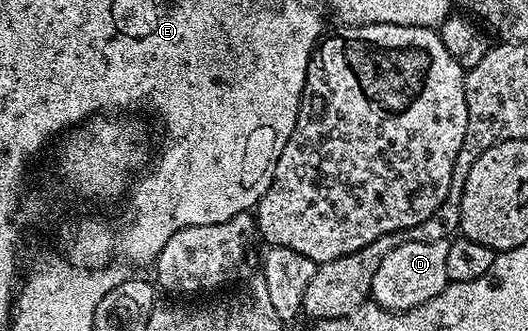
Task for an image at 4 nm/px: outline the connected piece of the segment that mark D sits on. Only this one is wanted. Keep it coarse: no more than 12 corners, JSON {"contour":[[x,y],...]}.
{"contour":[[449,239],[390,250],[371,299],[404,311],[449,283]]}

